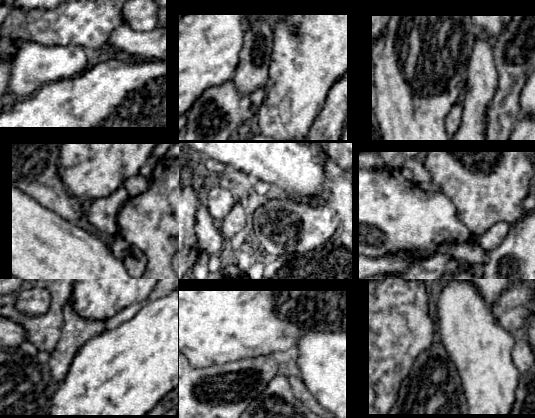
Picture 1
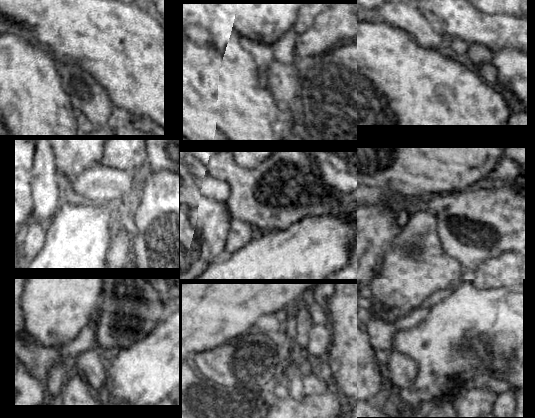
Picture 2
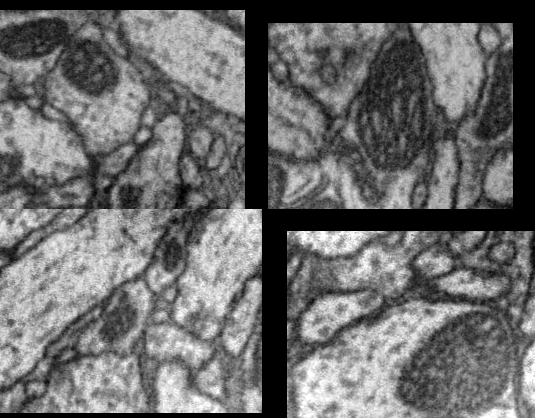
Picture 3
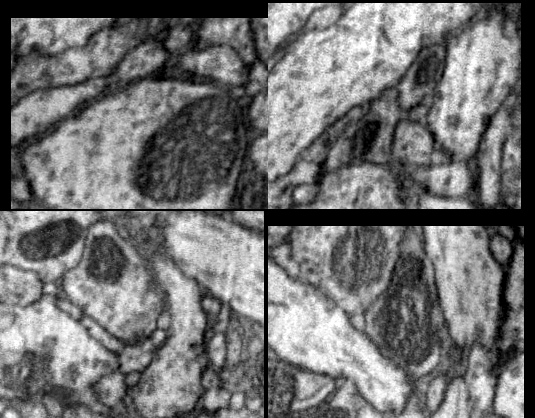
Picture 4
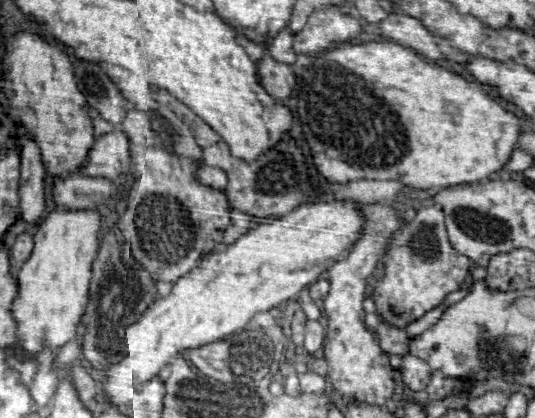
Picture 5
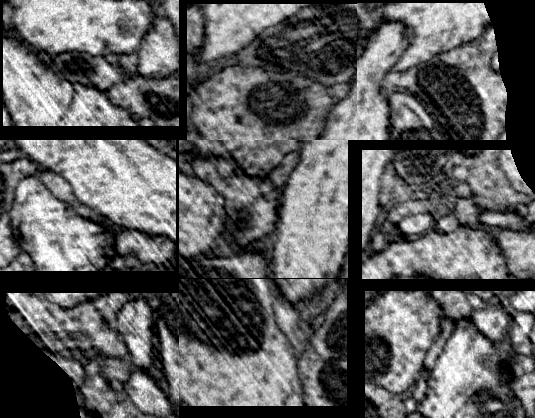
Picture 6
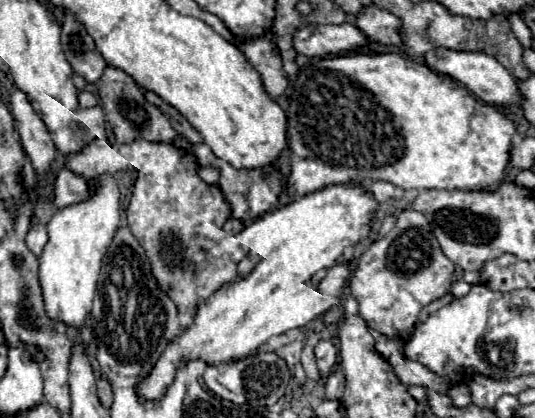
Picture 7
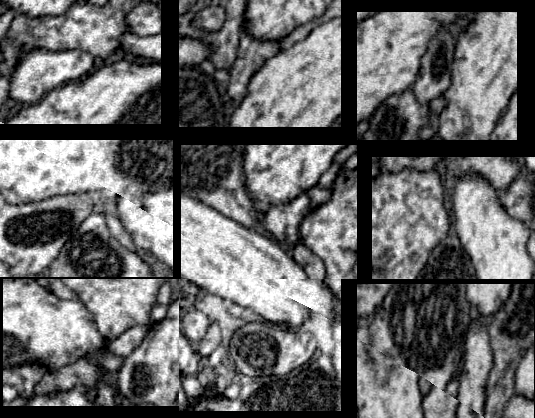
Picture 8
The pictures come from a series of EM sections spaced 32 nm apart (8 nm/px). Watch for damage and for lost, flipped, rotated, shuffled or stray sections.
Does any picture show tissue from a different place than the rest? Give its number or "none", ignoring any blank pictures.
none

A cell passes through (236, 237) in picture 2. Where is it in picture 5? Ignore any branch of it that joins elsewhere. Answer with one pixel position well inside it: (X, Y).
(239, 222)

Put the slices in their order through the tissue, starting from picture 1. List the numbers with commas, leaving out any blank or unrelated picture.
1, 8, 3, 7, 6, 4, 5, 2

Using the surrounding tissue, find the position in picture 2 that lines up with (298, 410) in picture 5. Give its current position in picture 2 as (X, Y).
(303, 413)

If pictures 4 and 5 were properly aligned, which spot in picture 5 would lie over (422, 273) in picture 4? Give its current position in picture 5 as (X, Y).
(101, 270)

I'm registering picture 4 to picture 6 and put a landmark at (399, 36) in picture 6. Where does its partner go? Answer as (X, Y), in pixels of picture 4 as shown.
(387, 402)

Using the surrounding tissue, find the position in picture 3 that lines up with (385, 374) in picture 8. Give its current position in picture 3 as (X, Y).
(376, 191)

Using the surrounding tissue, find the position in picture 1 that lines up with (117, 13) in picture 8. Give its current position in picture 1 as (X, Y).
(110, 9)

